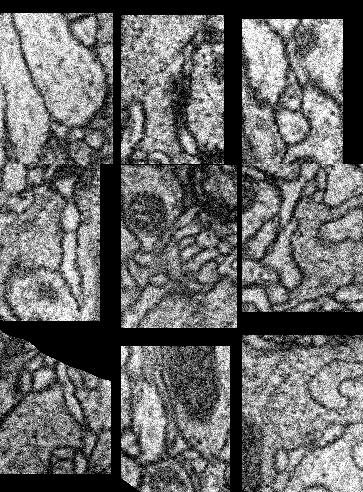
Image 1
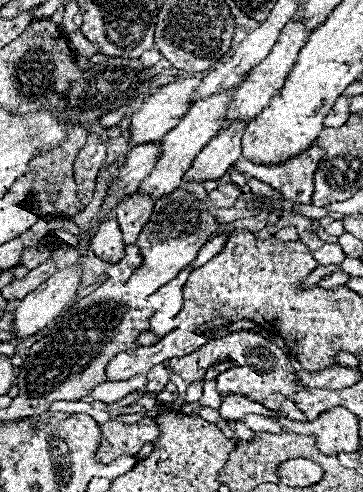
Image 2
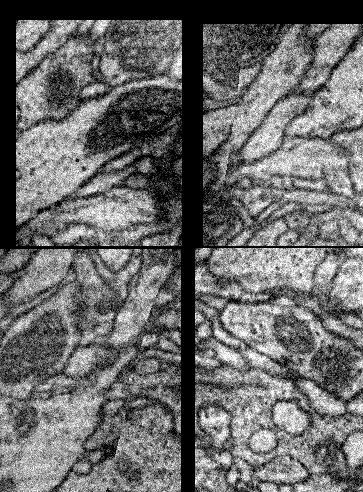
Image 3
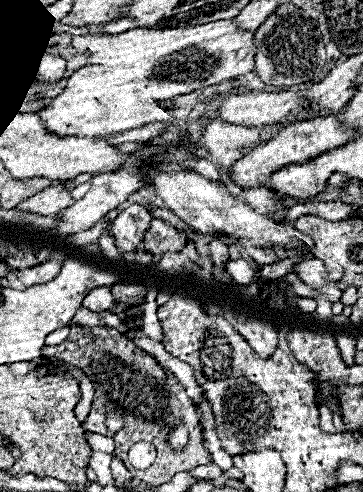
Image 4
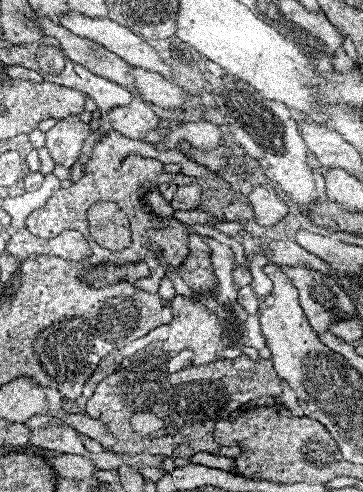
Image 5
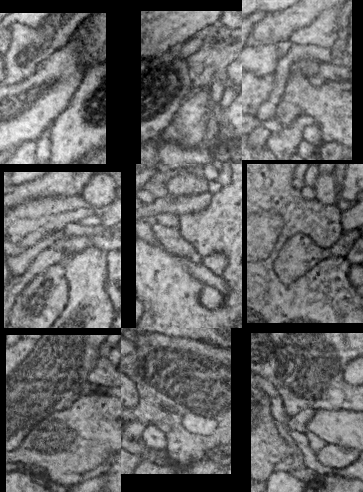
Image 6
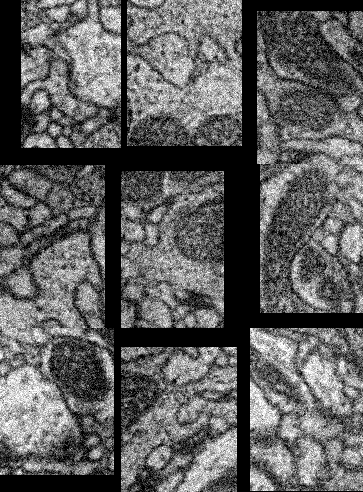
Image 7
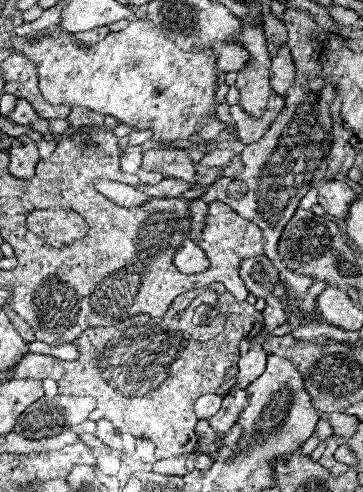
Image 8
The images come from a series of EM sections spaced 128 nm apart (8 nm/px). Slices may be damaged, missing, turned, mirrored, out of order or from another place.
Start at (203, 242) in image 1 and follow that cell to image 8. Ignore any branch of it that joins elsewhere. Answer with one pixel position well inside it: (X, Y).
(23, 155)

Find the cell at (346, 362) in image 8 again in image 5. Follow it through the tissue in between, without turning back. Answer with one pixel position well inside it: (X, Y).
(277, 448)

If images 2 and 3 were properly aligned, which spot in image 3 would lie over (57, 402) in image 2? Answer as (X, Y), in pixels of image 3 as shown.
(31, 390)

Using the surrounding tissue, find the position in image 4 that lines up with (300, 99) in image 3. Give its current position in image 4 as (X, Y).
(293, 156)

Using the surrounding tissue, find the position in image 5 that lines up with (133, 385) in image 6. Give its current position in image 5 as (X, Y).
(222, 420)

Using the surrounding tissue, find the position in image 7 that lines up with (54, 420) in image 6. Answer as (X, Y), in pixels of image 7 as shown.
(295, 91)

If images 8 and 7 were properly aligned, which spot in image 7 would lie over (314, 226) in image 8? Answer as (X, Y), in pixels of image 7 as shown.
(317, 261)

